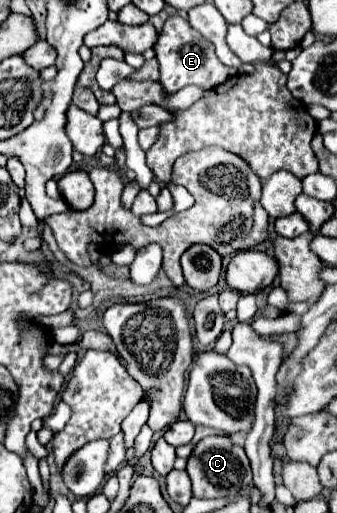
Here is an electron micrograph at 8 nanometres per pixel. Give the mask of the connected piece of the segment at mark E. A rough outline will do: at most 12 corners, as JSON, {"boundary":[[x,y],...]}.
{"boundary":[[181,16],[155,44],[169,94],[215,88],[237,74]]}

